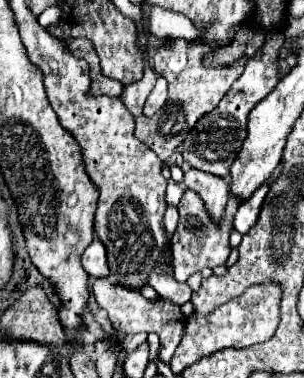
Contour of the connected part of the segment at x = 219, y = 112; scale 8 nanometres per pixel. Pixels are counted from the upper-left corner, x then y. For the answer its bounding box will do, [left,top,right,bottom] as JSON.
[183,34,283,180]

